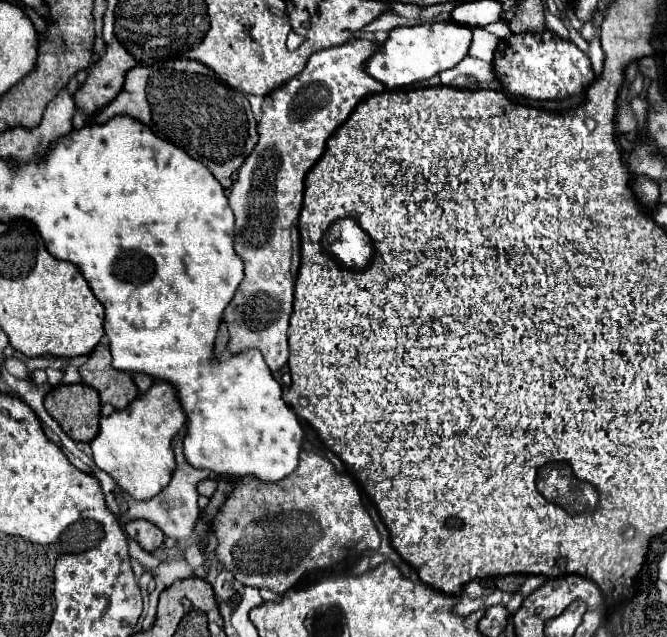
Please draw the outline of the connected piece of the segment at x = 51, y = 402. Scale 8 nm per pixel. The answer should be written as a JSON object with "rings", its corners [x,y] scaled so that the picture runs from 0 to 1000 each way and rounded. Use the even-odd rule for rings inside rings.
{"rings":[[[91,603],[67,622],[70,647],[115,694],[136,694],[148,681],[151,628],[130,603]]]}

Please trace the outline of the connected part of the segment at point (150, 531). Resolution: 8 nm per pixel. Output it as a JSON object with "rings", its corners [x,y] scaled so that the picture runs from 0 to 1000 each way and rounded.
{"rings":[[[217,816],[190,819],[187,835],[196,848],[208,851],[208,857],[220,867],[232,867],[247,848],[247,838],[229,819],[217,819]]]}

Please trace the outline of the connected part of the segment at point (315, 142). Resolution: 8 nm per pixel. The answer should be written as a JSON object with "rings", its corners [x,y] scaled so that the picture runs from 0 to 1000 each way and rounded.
{"rings":[[[523,63],[511,72],[499,72],[490,78],[472,82],[457,110],[433,126],[424,138],[400,148],[394,157],[394,185],[385,198],[388,223],[376,245],[361,261],[355,283],[346,295],[343,320],[352,333],[352,392],[367,411],[367,436],[358,446],[346,477],[337,484],[334,502],[343,515],[343,549],[349,556],[385,546],[403,581],[415,584],[433,562],[430,543],[430,515],[433,515],[433,493],[439,487],[442,436],[433,427],[439,386],[436,386],[436,355],[448,342],[448,330],[454,323],[454,298],[457,298],[457,276],[466,261],[481,248],[487,235],[490,217],[523,185],[532,166],[553,148],[574,144],[577,135],[568,126],[556,122],[547,113],[550,94],[568,78],[562,66],[553,63]]]}

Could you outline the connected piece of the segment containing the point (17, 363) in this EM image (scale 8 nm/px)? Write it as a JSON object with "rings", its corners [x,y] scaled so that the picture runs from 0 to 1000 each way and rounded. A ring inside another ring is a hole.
{"rings":[[[25,562],[7,565],[7,578],[10,578],[19,590],[25,590],[25,593],[31,593],[31,597],[40,597],[40,593],[43,593],[43,581],[40,581],[37,568],[31,568],[31,565],[25,565]]]}

